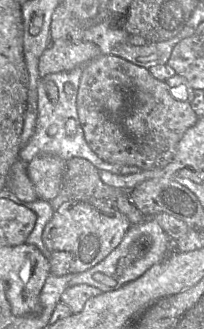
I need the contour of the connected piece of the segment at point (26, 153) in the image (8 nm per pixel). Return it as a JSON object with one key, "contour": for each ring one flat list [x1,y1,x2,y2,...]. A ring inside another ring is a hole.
{"contour":[[79,66,70,71,62,71,58,73,51,73,46,75,44,78,46,80,52,80,58,87,58,100,53,103,45,90,45,84,40,79,37,93,37,121,33,135,30,137,29,141,19,152,19,159,24,162,30,162,36,155,40,153,50,153,59,156,60,158,68,161,74,157,82,157,90,161,99,170,105,170,112,172,117,175,129,175,134,173,140,173,142,169,136,166,129,165,119,165,111,164,102,160,88,145,84,131,78,120,77,132,74,136,67,135,65,131,65,123,69,118,79,119,77,112,77,94,80,85,81,75,83,73,83,67],[66,83,70,83,73,86,73,93,66,94,64,91,64,86]]}

